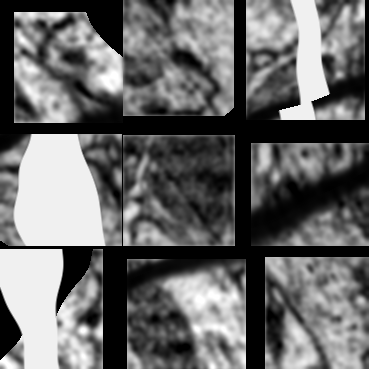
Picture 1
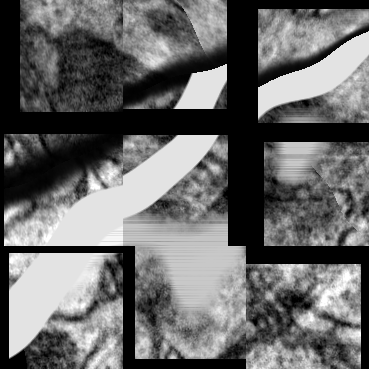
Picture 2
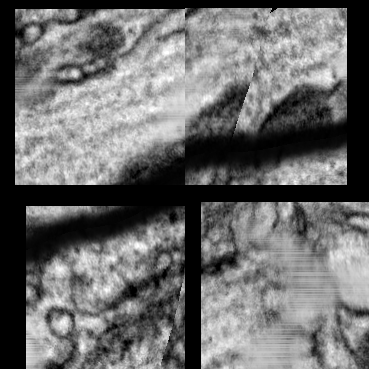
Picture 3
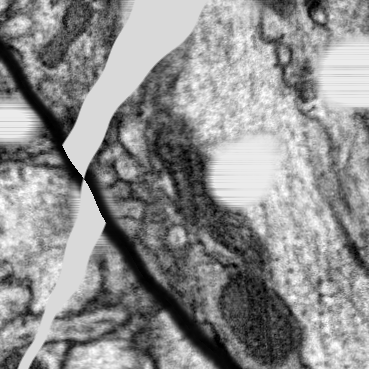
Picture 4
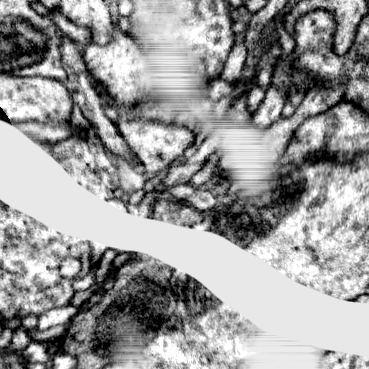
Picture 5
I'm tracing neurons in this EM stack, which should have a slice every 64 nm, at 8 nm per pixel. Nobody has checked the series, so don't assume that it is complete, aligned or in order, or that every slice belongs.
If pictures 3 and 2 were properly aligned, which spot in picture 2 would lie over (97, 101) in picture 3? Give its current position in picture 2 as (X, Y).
(309, 43)

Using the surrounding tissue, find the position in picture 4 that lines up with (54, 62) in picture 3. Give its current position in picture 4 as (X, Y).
(294, 40)

